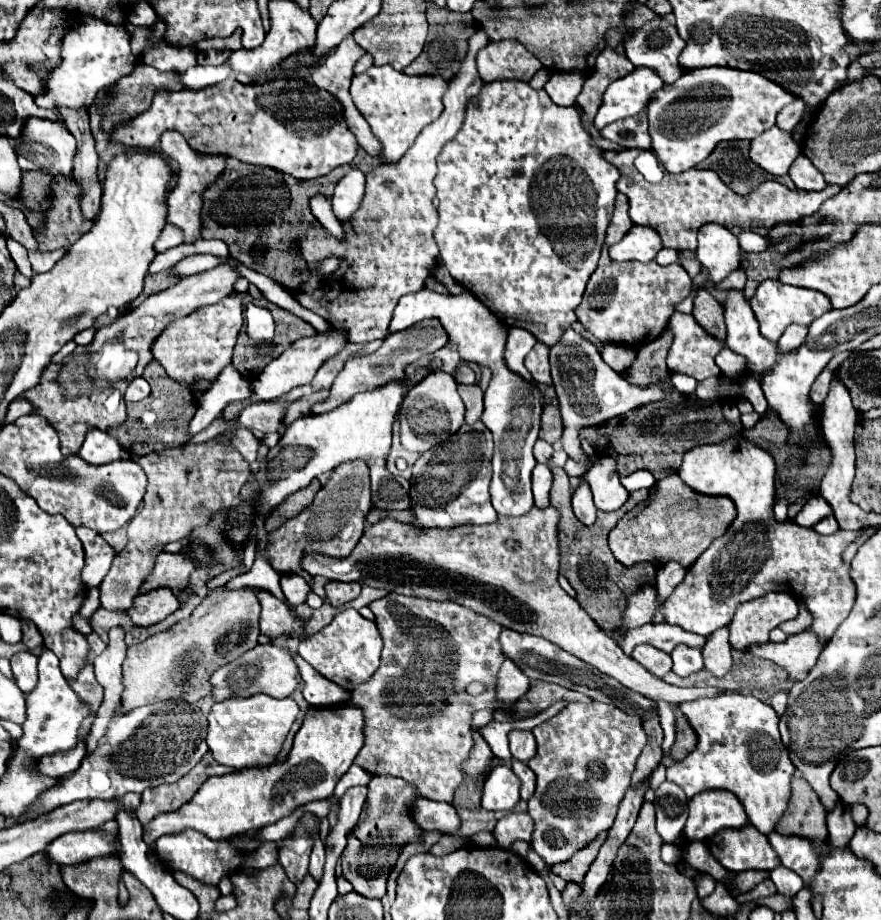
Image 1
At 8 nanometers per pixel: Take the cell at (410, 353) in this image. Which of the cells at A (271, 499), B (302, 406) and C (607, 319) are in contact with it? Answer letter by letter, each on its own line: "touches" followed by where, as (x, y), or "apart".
A: touches (358, 393)
B: touches (320, 401)
C: apart

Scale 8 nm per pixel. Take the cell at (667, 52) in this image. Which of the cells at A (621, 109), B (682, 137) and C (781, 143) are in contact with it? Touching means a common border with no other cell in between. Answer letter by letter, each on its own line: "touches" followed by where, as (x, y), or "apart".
A: touches (653, 71)
B: touches (675, 80)
C: apart

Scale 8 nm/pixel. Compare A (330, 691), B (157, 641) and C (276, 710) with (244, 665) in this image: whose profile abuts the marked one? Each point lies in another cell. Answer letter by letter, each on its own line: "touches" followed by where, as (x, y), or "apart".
A: touches (296, 666)
B: touches (226, 664)
C: touches (252, 695)

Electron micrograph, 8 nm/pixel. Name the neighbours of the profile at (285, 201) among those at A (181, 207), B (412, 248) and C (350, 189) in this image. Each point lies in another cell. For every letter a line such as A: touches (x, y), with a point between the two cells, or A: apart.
A: touches (204, 193)
B: touches (303, 257)
C: touches (337, 182)

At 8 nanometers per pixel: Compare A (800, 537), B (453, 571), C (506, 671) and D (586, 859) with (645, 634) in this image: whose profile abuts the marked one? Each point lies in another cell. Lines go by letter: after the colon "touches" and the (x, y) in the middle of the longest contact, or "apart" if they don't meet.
A: touches (683, 628)
B: touches (622, 649)
C: apart
D: apart

